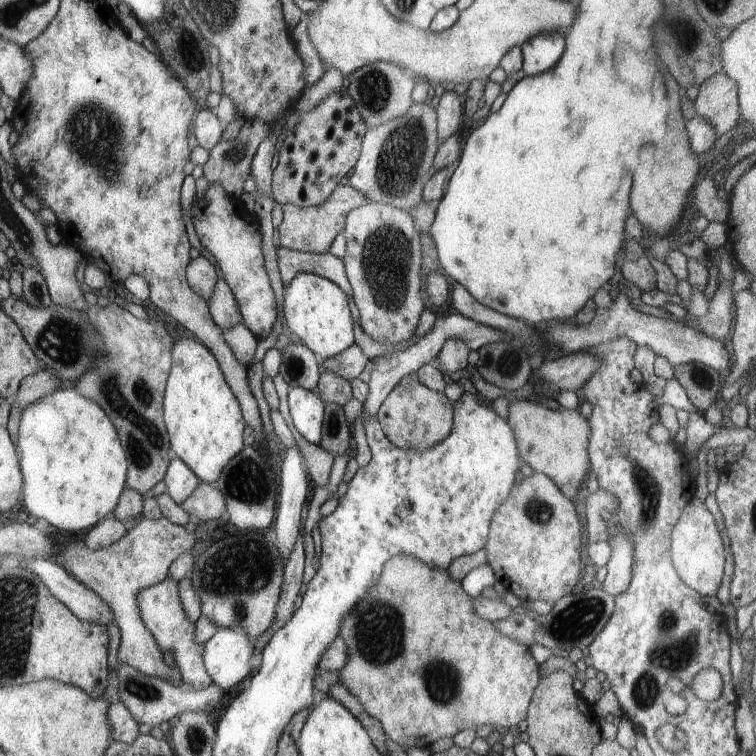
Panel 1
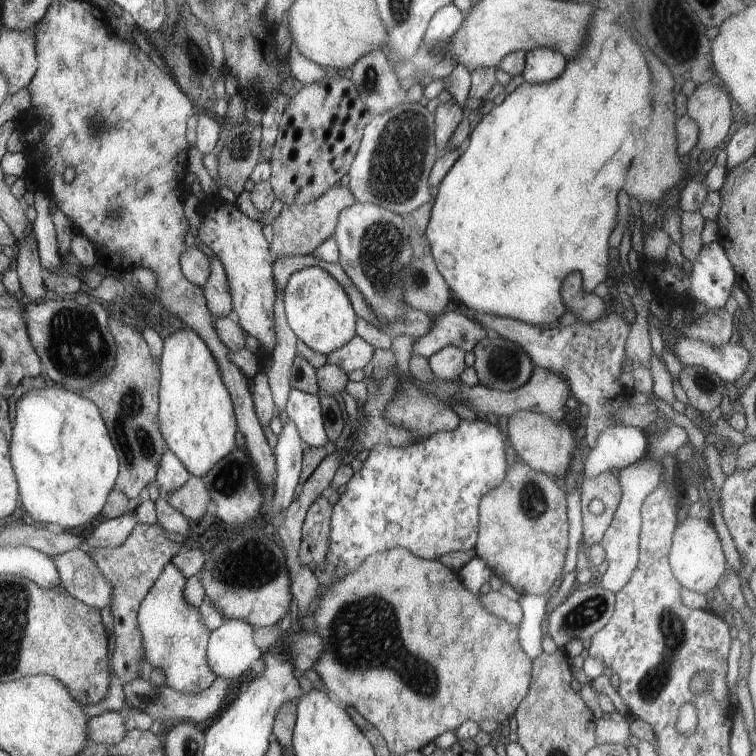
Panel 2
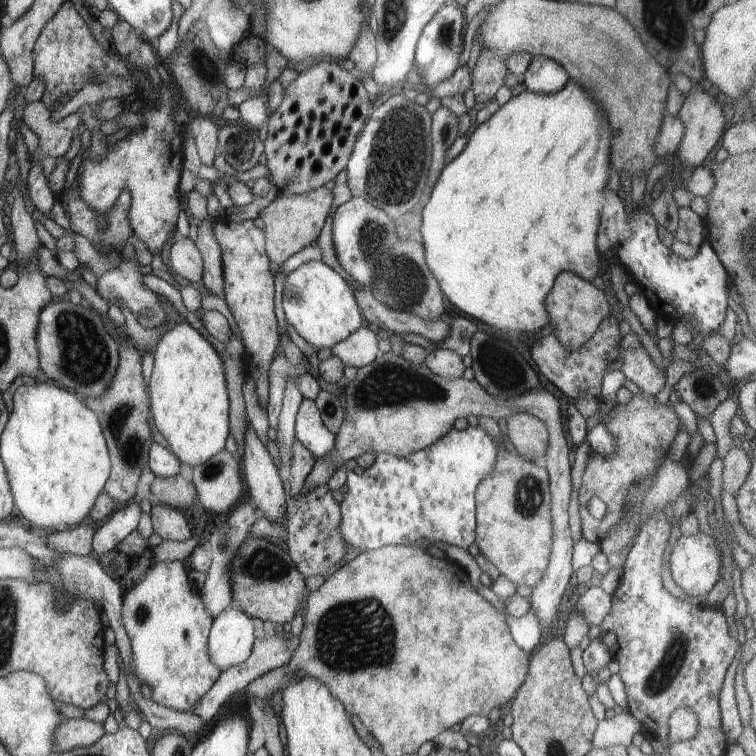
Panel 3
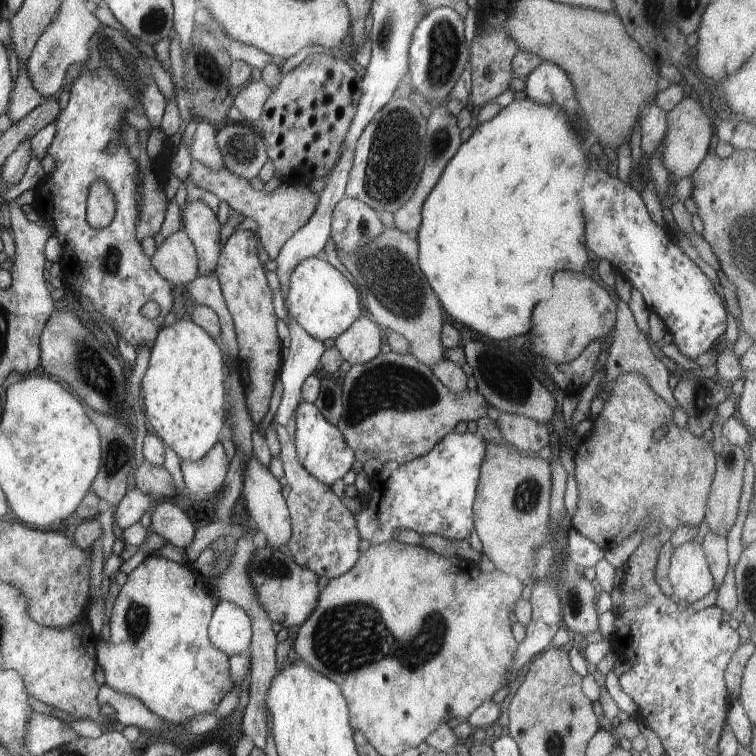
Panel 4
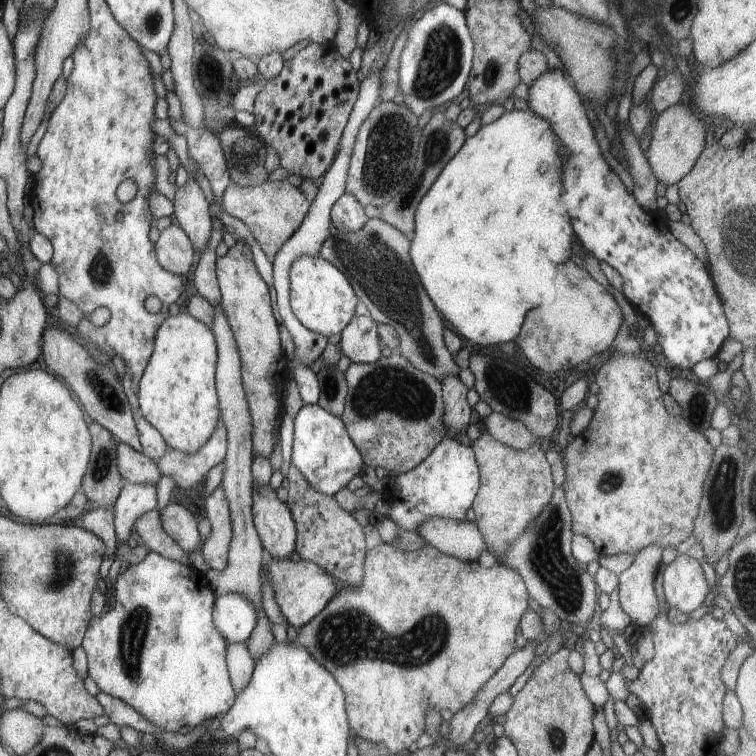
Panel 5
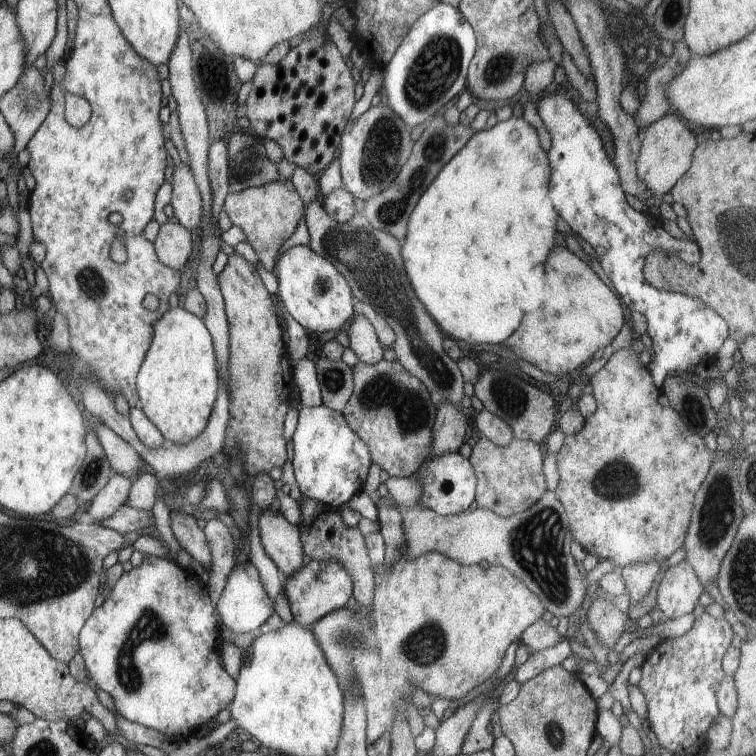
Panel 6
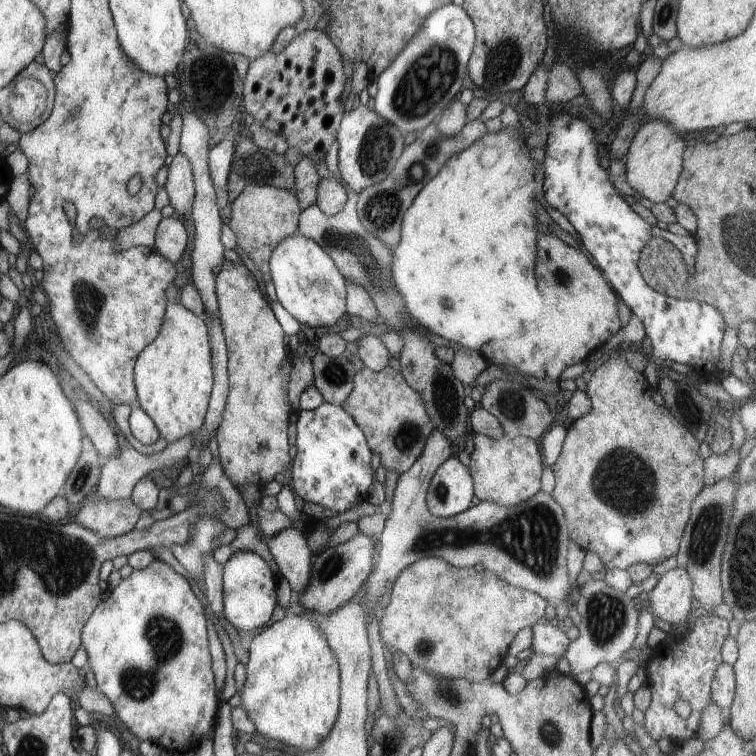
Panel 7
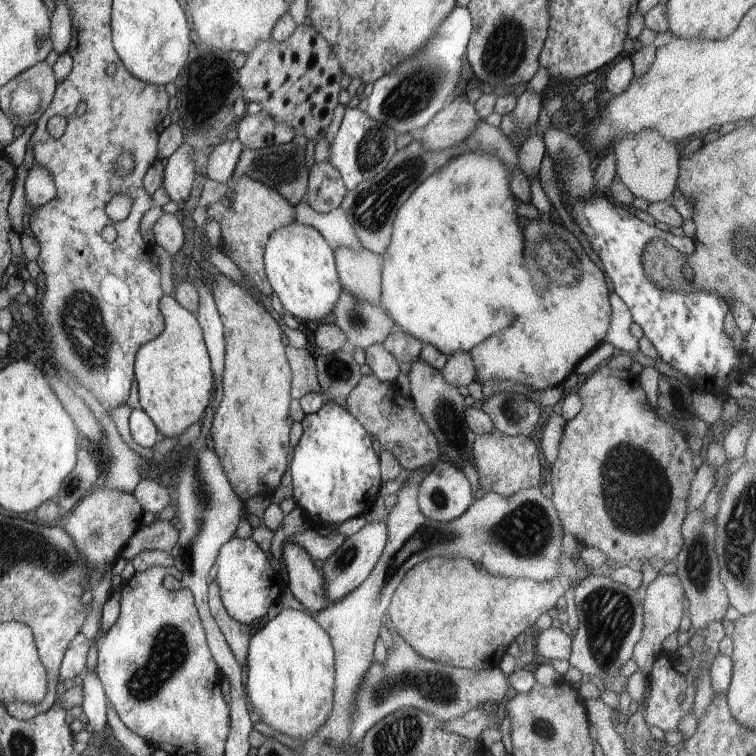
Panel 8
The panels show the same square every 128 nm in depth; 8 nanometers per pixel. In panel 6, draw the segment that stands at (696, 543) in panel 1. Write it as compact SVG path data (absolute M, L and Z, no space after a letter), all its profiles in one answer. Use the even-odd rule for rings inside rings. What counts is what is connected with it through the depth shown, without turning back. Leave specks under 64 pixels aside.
M683 559L663 572L656 590L657 610L667 620L679 618L695 608L702 591L701 582Z

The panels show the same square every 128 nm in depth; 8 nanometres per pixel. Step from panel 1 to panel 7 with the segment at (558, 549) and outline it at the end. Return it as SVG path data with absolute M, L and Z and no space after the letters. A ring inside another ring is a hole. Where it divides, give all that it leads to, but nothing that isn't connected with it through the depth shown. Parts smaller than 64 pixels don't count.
M475 435L472 442L468 470L473 481L474 495L478 500L509 508L540 491L541 458L535 440L523 437L509 439L505 436L493 440Z

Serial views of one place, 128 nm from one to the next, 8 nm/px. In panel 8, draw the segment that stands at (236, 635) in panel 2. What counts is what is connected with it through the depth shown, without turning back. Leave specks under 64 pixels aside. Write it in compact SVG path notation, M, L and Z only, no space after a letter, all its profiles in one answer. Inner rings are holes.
M231 537L225 544L221 544L214 563L217 572L213 579L219 588L219 598L233 620L248 625L267 614L267 608L278 601L284 580L280 578L278 571L271 568L269 558L251 537L246 539Z

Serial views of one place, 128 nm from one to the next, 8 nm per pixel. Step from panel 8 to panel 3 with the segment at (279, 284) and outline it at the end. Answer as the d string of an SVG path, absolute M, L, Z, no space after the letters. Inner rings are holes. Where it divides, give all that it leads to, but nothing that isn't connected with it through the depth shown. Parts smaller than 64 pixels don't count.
M322 261L305 262L291 271L281 297L286 324L317 350L335 346L365 323L349 285Z

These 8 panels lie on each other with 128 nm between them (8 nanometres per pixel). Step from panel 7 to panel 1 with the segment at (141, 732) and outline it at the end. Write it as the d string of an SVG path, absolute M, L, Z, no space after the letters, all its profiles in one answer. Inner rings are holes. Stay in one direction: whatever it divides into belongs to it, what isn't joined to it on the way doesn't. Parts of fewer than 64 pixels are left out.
M167 576L159 583L141 590L136 597L140 611L140 618L145 629L155 640L156 646L162 653L170 652L173 657L174 667L179 672L179 678L183 685L190 689L200 690L212 683L211 678L206 674L203 662L203 646L195 641L195 626L185 616L179 594L177 592L175 579Z

